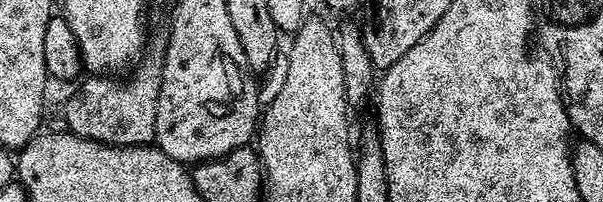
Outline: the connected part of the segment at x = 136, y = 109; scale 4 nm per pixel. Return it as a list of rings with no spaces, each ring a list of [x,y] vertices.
[[[151,36],[140,60],[129,70],[127,81],[111,79],[106,75],[87,76],[66,101],[65,128],[78,137],[104,145],[136,147],[151,144],[156,131],[156,103],[160,103],[165,58],[165,40],[161,36]]]

